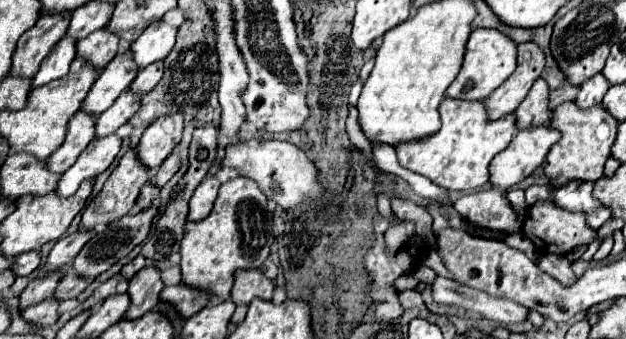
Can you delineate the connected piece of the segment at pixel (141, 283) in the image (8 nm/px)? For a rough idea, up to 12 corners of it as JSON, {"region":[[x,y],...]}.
{"region":[[158,268],[138,272],[128,286],[122,318],[140,318],[158,304],[164,284]]}

